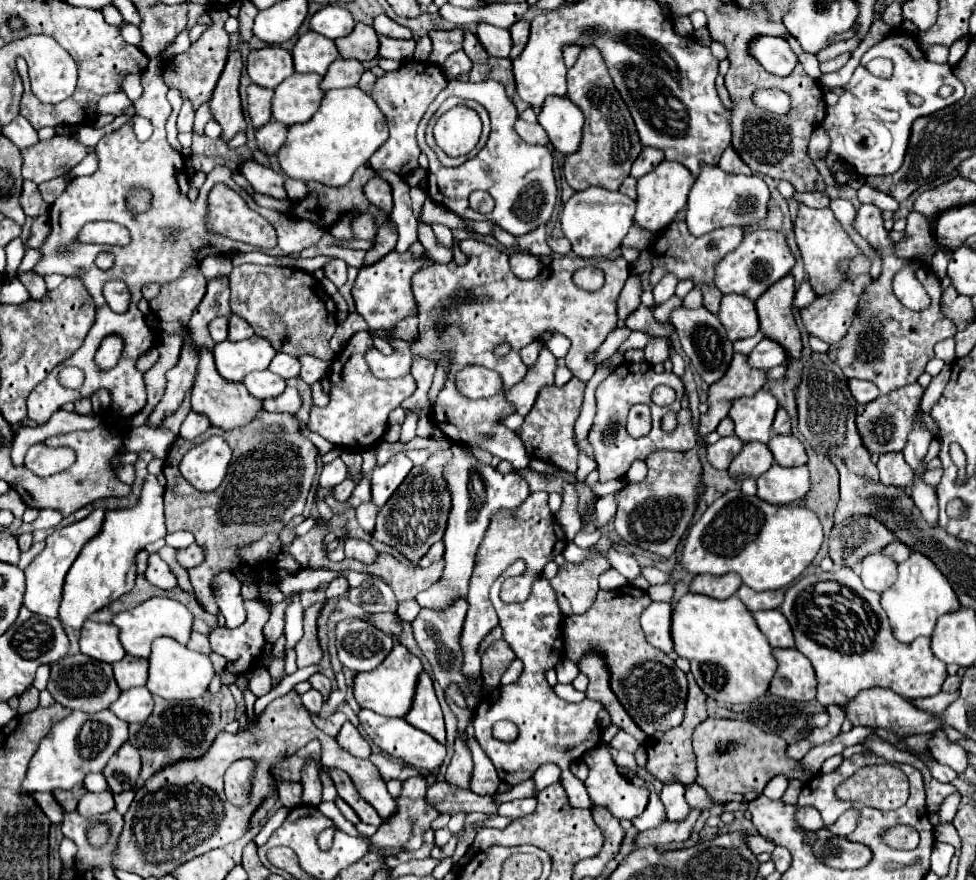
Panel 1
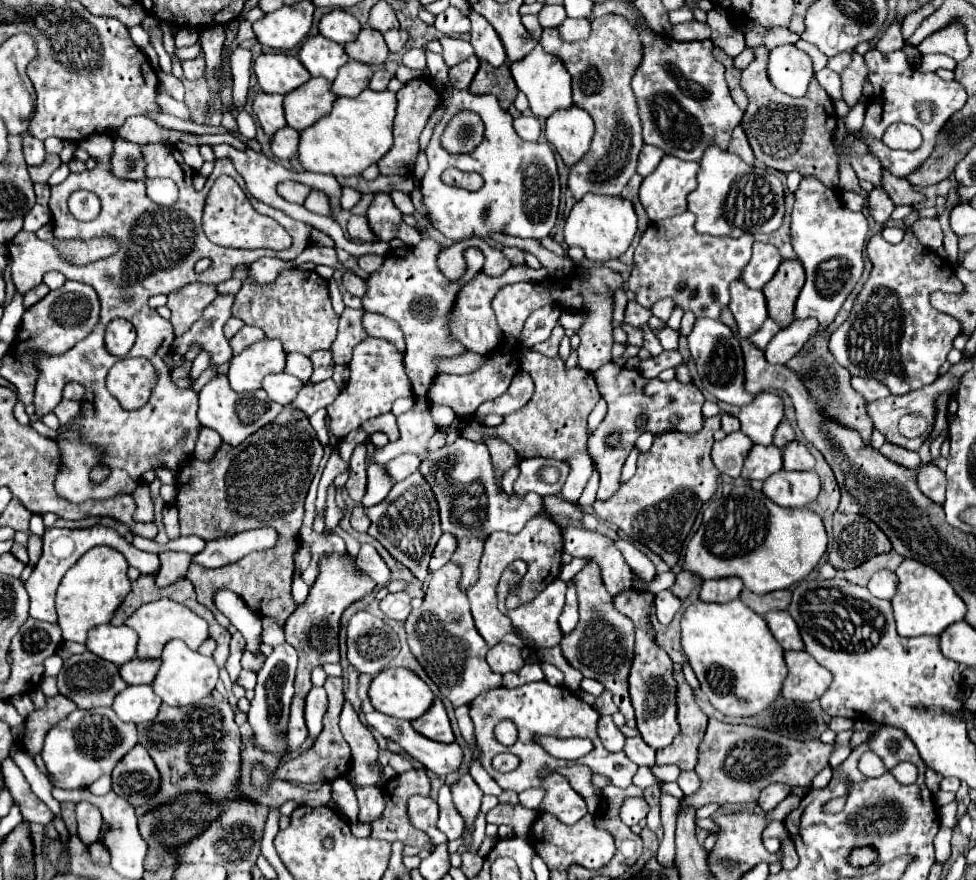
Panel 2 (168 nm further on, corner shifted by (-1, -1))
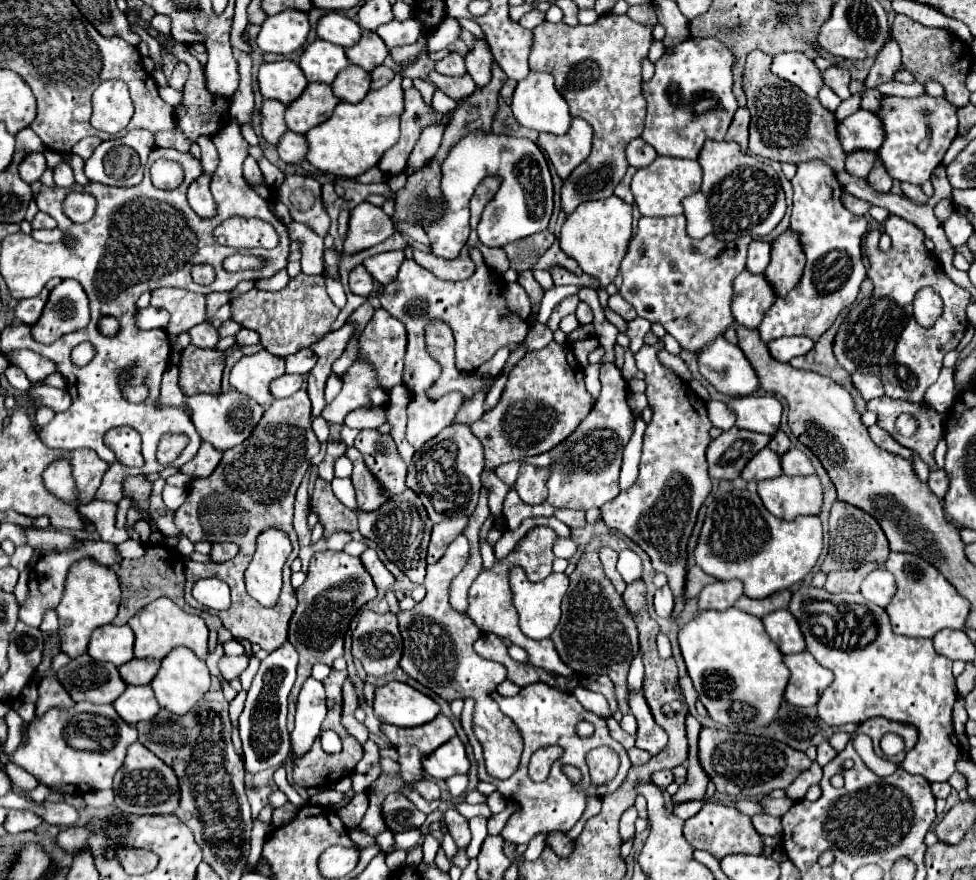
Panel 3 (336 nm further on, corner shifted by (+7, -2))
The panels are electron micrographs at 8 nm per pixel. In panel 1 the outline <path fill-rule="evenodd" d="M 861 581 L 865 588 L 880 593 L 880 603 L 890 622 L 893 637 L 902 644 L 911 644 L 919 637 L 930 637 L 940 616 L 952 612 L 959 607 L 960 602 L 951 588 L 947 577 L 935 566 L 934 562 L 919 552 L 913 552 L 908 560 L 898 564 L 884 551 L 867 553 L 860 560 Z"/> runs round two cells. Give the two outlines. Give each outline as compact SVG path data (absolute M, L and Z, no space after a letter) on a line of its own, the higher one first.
M884 551L867 553L860 560L860 570L863 586L878 593L890 588L898 577L898 563Z
M913 552L908 560L898 564L897 580L880 593L880 603L890 622L893 637L902 644L911 644L919 637L930 637L939 617L960 605L947 577L927 555L919 552Z

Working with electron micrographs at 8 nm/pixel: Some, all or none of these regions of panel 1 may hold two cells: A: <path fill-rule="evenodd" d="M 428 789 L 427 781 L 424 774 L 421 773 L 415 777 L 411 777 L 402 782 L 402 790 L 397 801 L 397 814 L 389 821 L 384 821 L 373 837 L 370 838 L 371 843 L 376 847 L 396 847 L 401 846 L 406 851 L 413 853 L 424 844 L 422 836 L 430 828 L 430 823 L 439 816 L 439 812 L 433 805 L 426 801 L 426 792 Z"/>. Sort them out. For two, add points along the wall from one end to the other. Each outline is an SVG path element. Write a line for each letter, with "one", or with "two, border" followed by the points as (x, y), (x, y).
A: one

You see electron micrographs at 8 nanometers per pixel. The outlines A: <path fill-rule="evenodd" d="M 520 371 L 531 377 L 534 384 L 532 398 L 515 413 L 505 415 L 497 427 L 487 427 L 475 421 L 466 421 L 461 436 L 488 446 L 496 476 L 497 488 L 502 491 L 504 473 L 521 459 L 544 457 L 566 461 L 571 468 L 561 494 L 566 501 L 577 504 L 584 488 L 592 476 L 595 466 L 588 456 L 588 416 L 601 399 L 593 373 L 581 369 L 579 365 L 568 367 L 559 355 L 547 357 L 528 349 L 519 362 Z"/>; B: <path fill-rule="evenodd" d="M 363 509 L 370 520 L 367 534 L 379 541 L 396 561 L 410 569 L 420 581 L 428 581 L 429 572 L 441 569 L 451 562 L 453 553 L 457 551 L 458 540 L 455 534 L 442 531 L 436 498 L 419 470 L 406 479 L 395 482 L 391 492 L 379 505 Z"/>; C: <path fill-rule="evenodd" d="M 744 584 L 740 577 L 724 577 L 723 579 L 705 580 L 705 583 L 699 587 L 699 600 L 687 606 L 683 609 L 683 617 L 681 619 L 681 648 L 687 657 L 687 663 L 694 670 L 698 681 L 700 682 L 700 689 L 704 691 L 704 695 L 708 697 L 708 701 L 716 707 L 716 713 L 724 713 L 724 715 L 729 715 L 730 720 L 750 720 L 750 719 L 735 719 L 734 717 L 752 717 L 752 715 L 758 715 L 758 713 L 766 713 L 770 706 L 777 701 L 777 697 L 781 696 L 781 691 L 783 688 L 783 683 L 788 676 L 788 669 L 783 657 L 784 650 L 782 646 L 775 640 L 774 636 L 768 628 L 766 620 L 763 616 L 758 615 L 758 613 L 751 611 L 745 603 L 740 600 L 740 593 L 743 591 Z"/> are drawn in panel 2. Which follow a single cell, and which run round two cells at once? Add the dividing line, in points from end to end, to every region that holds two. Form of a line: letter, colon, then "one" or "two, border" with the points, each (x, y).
A: two, border (483, 441), (487, 436), (499, 437), (520, 459)
B: two, border (443, 532), (436, 541), (431, 553), (428, 562), (429, 571)
C: two, border (738, 598), (736, 597), (733, 600), (722, 603), (699, 600)

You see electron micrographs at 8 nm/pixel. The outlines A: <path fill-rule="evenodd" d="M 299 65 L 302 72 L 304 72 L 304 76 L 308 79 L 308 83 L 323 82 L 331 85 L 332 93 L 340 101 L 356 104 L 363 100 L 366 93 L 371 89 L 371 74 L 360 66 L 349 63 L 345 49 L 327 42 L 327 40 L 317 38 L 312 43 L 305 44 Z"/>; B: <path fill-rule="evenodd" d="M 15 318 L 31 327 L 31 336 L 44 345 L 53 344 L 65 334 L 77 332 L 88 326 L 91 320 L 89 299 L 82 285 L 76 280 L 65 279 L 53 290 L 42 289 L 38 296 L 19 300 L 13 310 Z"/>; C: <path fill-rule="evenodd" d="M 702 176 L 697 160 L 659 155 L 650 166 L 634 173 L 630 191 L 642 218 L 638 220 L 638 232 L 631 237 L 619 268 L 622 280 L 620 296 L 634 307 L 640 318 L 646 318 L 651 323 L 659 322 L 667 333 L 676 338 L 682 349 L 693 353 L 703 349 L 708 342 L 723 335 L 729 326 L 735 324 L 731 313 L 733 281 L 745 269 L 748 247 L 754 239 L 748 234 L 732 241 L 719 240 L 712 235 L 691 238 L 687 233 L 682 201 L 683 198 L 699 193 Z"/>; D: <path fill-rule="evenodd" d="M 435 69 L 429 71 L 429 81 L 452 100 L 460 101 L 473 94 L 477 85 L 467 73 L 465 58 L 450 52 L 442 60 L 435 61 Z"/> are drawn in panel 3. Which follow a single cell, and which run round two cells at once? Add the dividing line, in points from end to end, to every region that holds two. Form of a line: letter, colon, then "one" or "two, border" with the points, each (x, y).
A: two, border (348, 62), (335, 76), (331, 85)
B: two, border (49, 290), (40, 316), (31, 326)
C: two, border (682, 213), (665, 216), (642, 216)
D: two, border (433, 70), (445, 75), (467, 73)

